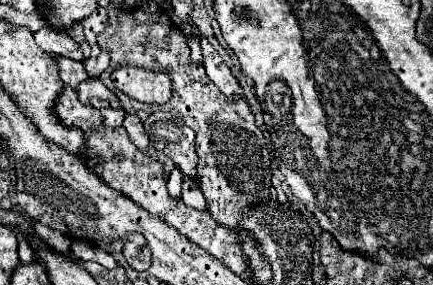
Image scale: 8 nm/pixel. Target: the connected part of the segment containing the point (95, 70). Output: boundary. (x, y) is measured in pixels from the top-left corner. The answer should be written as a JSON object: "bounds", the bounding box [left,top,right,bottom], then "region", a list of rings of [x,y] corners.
{"bounds":[83,51,109,79],"region":[[[103,51],[97,59],[89,57],[89,59],[83,61],[83,65],[85,65],[85,71],[87,71],[89,79],[99,79],[99,75],[109,67],[109,53]]]}

